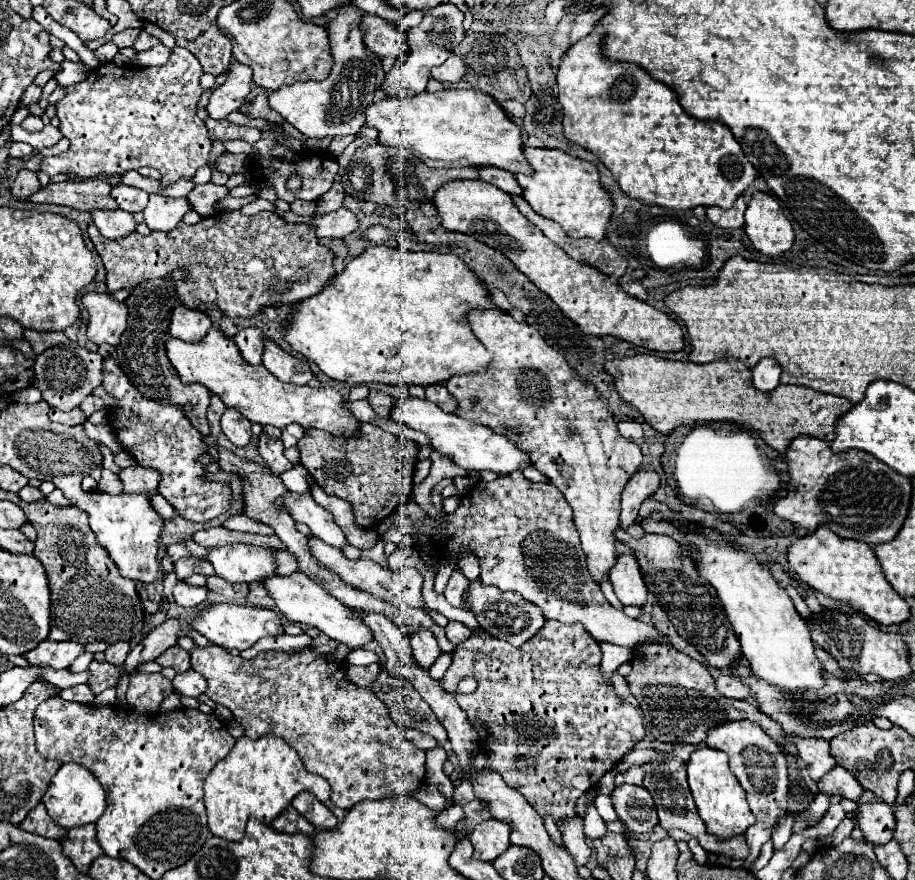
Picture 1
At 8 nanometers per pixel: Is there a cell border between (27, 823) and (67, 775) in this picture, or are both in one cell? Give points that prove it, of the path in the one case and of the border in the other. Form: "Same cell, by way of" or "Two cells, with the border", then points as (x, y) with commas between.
Two cells, with the border (42, 801), (50, 818), (56, 824), (62, 826), (62, 828), (67, 828), (68, 830)

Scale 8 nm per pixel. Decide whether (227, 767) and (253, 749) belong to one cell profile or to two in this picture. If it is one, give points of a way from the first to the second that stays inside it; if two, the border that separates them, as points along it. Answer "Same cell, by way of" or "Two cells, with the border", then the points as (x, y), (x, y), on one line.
Same cell, by way of (244, 748)

